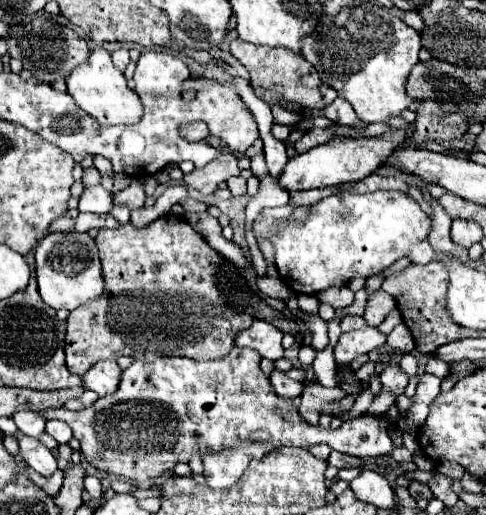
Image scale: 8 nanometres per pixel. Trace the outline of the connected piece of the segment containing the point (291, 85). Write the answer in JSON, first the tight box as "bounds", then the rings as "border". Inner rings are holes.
{"bounds":[231,39,337,109],"border":[[[235,39],[231,43],[231,55],[235,59],[239,59],[241,65],[249,71],[251,85],[255,89],[269,89],[269,91],[281,93],[289,103],[311,107],[311,109],[321,109],[321,107],[333,103],[335,97],[337,97],[335,89],[325,87],[325,85],[317,85],[315,67],[309,65],[309,61],[303,55],[297,55],[297,53],[289,51],[289,49],[257,47],[257,45],[251,45],[251,43]]]}

